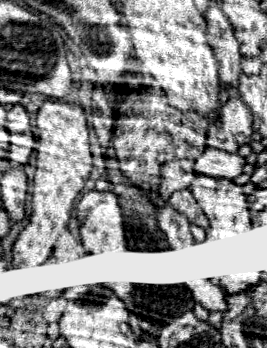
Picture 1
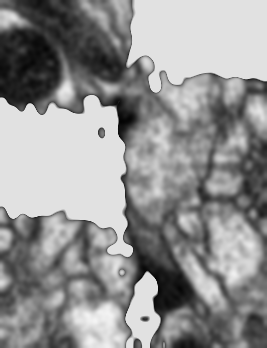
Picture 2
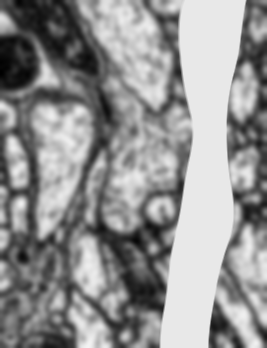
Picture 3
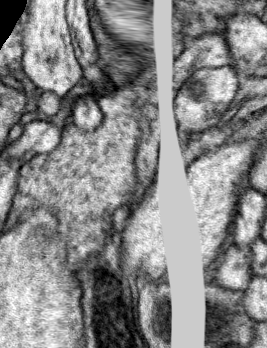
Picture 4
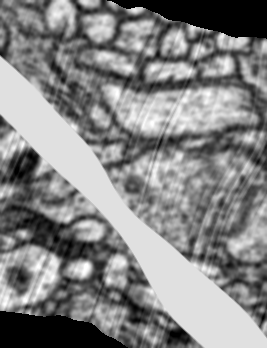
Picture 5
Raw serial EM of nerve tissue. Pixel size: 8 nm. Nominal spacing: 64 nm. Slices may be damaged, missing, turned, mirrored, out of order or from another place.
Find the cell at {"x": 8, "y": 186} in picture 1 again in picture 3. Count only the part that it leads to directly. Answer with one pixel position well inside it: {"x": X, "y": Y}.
{"x": 19, "y": 213}

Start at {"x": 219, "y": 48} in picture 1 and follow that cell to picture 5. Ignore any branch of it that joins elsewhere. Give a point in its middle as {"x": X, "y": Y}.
{"x": 147, "y": 296}

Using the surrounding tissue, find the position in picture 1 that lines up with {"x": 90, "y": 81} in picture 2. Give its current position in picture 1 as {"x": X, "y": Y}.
{"x": 85, "y": 62}

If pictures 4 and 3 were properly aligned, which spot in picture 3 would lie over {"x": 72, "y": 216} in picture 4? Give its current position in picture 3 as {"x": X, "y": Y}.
{"x": 134, "y": 108}

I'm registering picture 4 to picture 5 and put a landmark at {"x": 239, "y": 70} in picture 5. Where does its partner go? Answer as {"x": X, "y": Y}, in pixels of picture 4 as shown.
{"x": 217, "y": 287}

